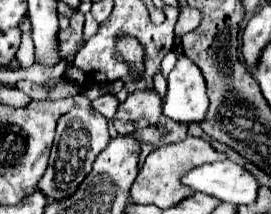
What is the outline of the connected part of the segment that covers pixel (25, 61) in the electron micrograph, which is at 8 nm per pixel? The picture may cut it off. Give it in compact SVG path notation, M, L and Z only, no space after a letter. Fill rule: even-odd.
M25 20L25 24L23 24L23 42L21 42L21 46L19 46L17 60L19 60L19 66L21 66L21 68L29 68L29 66L35 62L35 56L33 56L33 40L31 40L31 24L29 24L29 20Z

